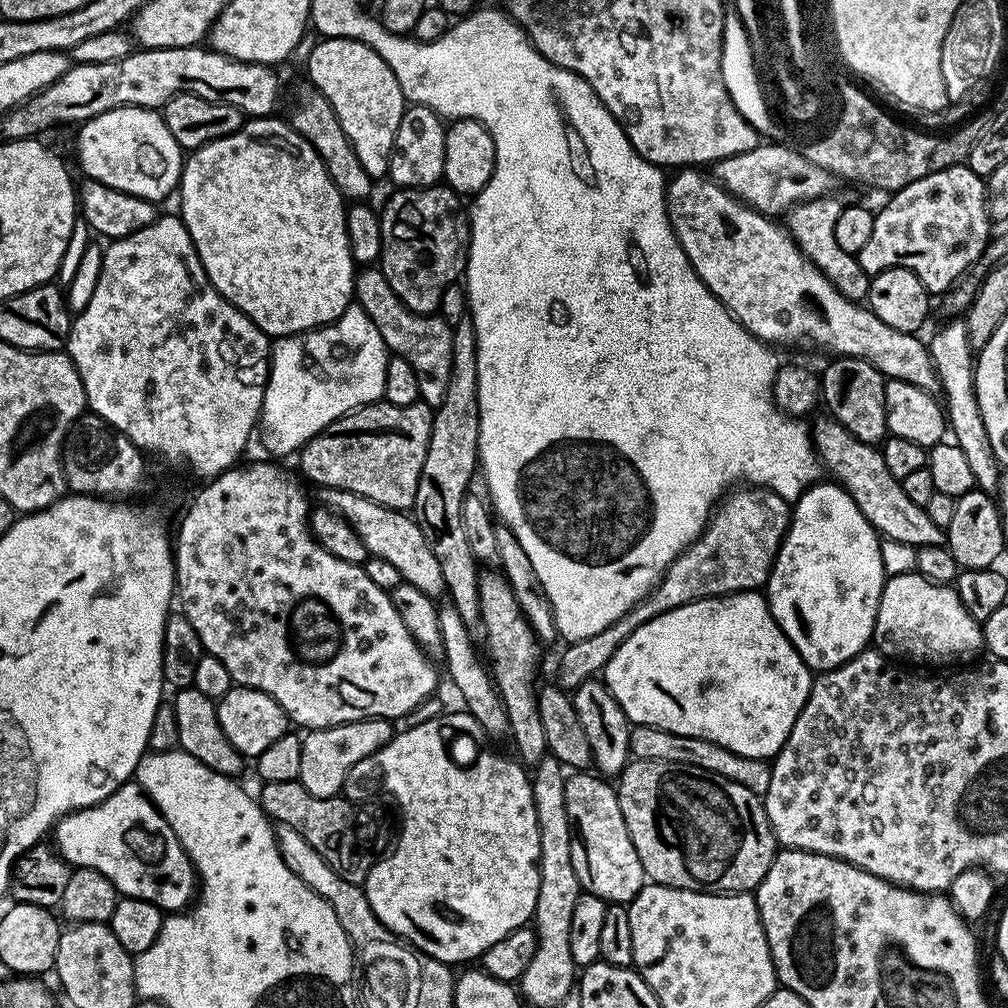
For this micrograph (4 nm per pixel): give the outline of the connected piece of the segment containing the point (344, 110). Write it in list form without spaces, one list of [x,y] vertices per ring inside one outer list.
[[[333,36],[319,42],[321,44],[314,45],[308,56],[307,79],[326,98],[326,102],[330,102],[366,174],[370,174],[373,181],[383,181],[387,177],[392,148],[396,144],[398,122],[402,122],[406,107],[402,86],[398,86],[398,78],[394,78],[390,66],[386,66],[386,62],[382,62],[370,46],[350,38]]]

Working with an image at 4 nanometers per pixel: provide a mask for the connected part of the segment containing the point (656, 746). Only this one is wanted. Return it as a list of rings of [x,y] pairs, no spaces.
[[[638,724],[632,728],[630,738],[631,755],[638,760],[657,760],[667,764],[685,764],[706,770],[710,774],[718,774],[722,778],[730,778],[730,782],[738,782],[738,786],[746,786],[755,796],[761,798],[770,790],[770,774],[772,765],[768,760],[746,758],[742,754],[734,754],[734,750],[726,750],[726,746],[718,746],[709,740],[670,734],[661,728],[651,728],[645,724]]]

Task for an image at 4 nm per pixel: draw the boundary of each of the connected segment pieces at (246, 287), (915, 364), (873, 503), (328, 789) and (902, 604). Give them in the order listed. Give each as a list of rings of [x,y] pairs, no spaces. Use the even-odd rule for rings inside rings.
[[[248,118],[243,126],[234,134],[226,134],[201,148],[193,148],[187,153],[180,169],[180,182],[178,197],[180,196],[180,209],[178,215],[183,220],[186,230],[190,230],[190,238],[194,242],[194,250],[198,250],[198,258],[202,258],[202,266],[210,278],[210,282],[218,290],[218,294],[225,296],[228,301],[242,314],[250,317],[269,338],[283,338],[294,336],[301,332],[310,332],[314,328],[322,328],[341,316],[354,300],[354,265],[352,251],[346,234],[346,214],[348,208],[344,195],[330,178],[322,158],[292,129],[291,123],[277,118]]]
[[[688,166],[683,170],[677,171],[676,176],[667,181],[666,199],[668,202],[668,220],[672,224],[672,233],[678,238],[680,245],[684,247],[684,253],[688,256],[688,261],[692,263],[692,269],[698,274],[698,278],[702,278],[702,282],[708,289],[714,293],[724,303],[725,308],[735,316],[739,324],[751,334],[757,336],[758,339],[764,341],[769,346],[777,346],[776,344],[797,344],[800,348],[825,348],[828,352],[836,352],[837,357],[853,356],[854,358],[862,358],[866,362],[870,362],[870,366],[877,368],[881,374],[888,380],[901,380],[902,382],[910,382],[910,386],[918,386],[918,390],[923,392],[931,392],[933,394],[940,392],[940,379],[936,373],[936,367],[932,361],[932,356],[928,352],[928,345],[919,335],[903,332],[902,330],[894,330],[894,326],[886,326],[886,322],[882,322],[882,318],[878,318],[872,312],[871,308],[863,303],[855,300],[847,300],[830,281],[824,276],[819,268],[813,266],[812,261],[801,252],[800,247],[796,245],[792,238],[792,233],[787,227],[776,225],[775,219],[769,218],[763,212],[756,212],[753,208],[747,207],[741,200],[737,200],[735,196],[730,195],[721,184],[716,183],[711,175],[705,174],[703,171],[697,170],[695,167]]]
[[[827,414],[821,416],[821,420],[816,425],[813,423],[810,428],[816,455],[819,456],[827,475],[829,472],[832,475],[829,477],[848,491],[850,498],[854,498],[858,510],[862,510],[862,514],[871,522],[877,533],[884,540],[906,542],[914,549],[944,544],[945,529],[934,526],[930,514],[926,514],[922,506],[906,498],[906,490],[902,490],[900,481],[890,474],[889,467],[883,461],[881,449],[877,445],[854,438],[854,434],[846,430],[846,426],[842,426],[831,416]]]
[[[355,720],[345,724],[335,724],[333,728],[318,728],[309,731],[302,739],[302,770],[300,784],[318,798],[330,798],[337,795],[344,787],[346,774],[362,758],[366,758],[392,739],[394,728],[387,720]]]
[[[907,572],[906,574],[898,574],[897,576],[890,576],[885,579],[884,589],[880,595],[880,605],[876,611],[876,631],[874,633],[874,647],[881,652],[883,656],[895,658],[900,662],[908,662],[904,660],[913,660],[916,664],[952,664],[948,666],[956,666],[964,660],[967,656],[972,656],[976,651],[981,651],[984,648],[984,629],[981,621],[973,618],[968,612],[966,606],[963,605],[962,598],[959,597],[957,589],[951,583],[933,583],[920,572]]]

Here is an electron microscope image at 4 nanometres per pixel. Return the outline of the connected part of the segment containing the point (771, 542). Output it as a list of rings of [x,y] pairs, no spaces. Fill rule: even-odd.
[[[740,486],[729,491],[717,503],[708,525],[698,539],[664,571],[660,583],[639,600],[618,622],[590,634],[590,638],[571,641],[560,656],[555,683],[565,690],[575,690],[582,682],[599,677],[604,667],[614,658],[614,650],[638,626],[650,622],[663,612],[686,606],[708,596],[728,596],[732,592],[755,592],[763,589],[772,573],[772,564],[780,544],[792,527],[792,508],[774,490],[759,486]]]

